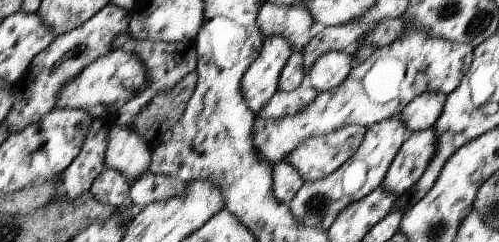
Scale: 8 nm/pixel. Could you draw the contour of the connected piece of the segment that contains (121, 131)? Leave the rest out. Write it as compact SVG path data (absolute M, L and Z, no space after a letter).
M114 124L109 129L105 167L119 171L127 179L128 184L133 185L135 179L143 177L143 173L147 173L149 170L153 148L154 145L147 143L147 141L135 133L135 131Z

